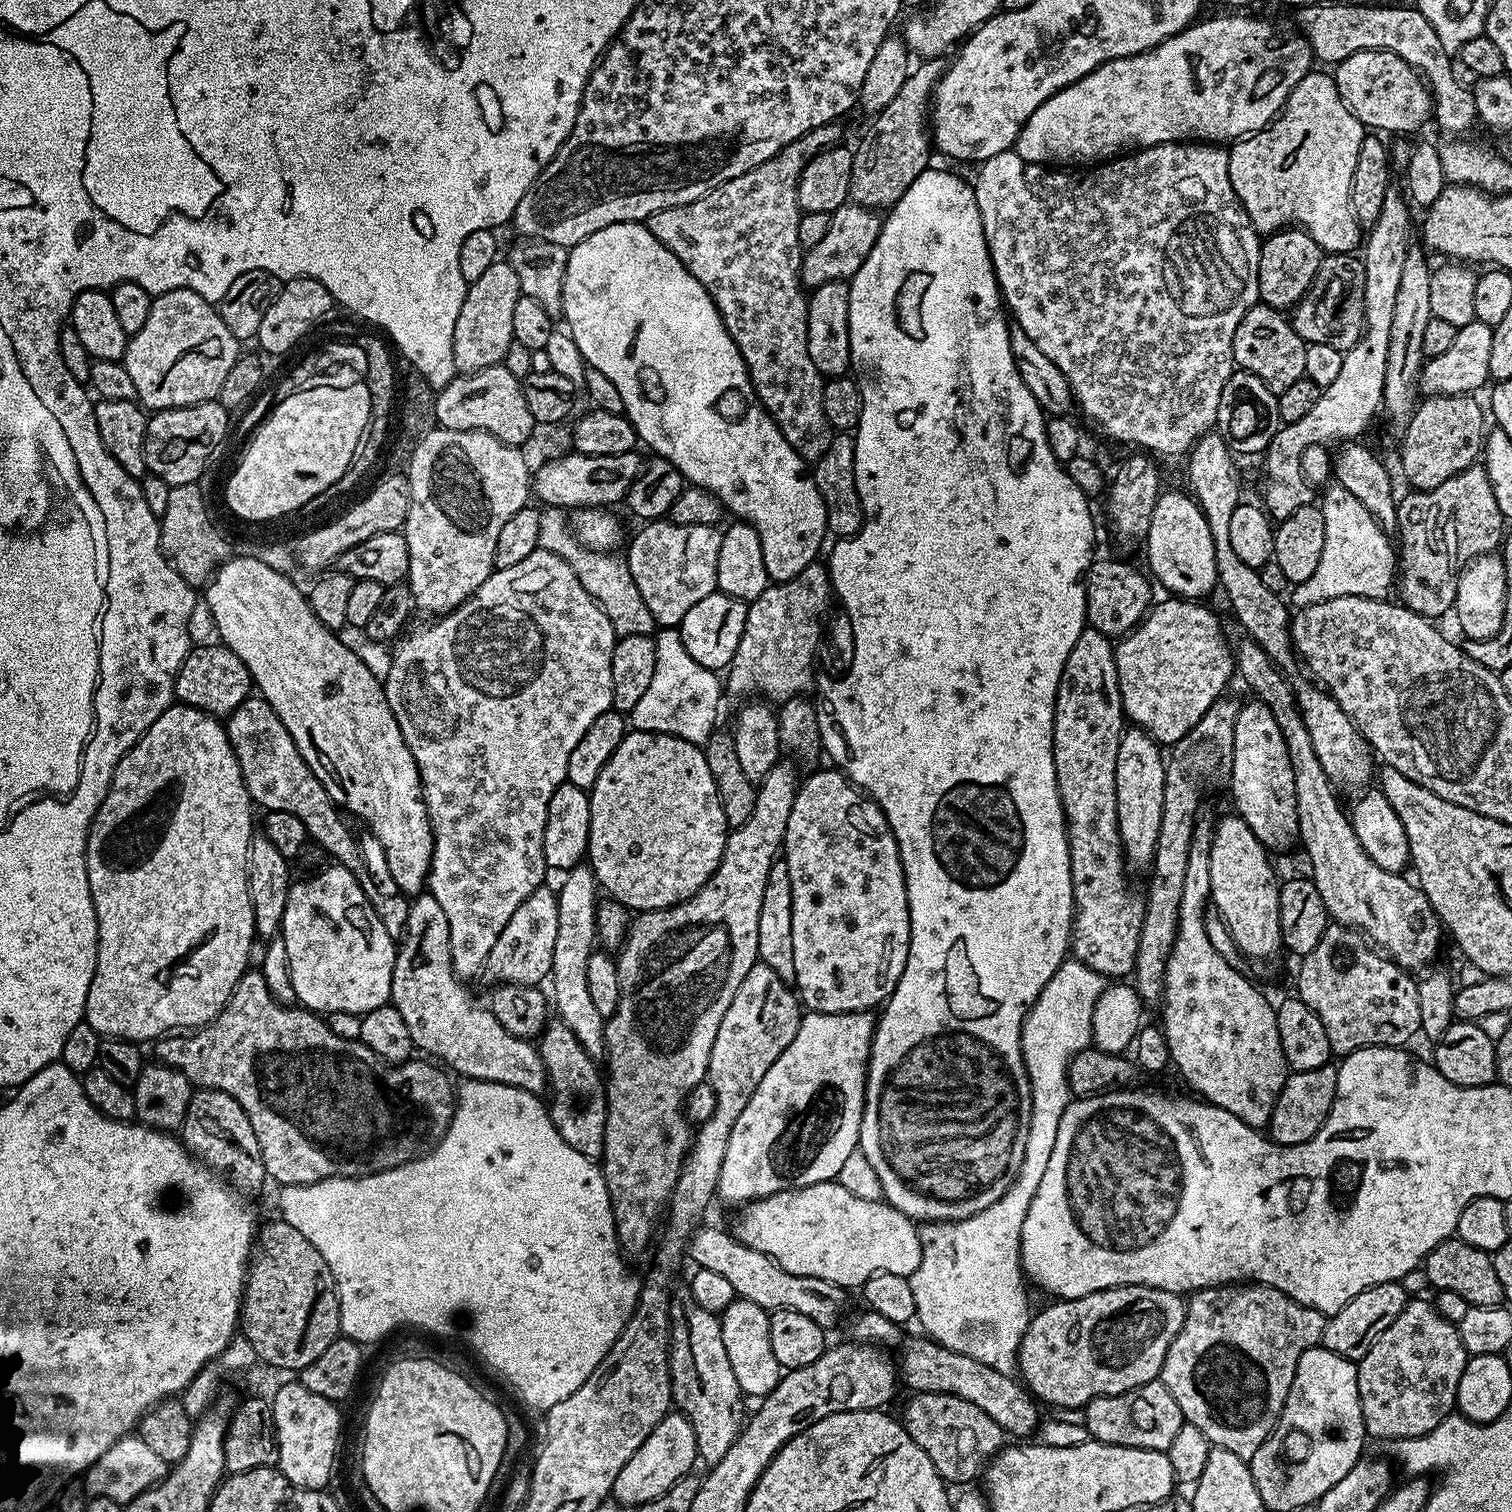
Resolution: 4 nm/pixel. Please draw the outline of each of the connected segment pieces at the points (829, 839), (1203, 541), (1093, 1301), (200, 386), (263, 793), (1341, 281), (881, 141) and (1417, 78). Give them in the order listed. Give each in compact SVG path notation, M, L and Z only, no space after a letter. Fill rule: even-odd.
M816 772L805 784L803 781L799 785L782 845L792 883L794 988L808 1012L826 1014L879 1009L902 978L910 942L910 914L900 845L880 805L875 802L852 804L853 785L847 776L836 772Z
M1161 491L1154 502L1154 510L1150 514L1150 530L1146 537L1148 544L1148 568L1147 571L1154 577L1155 583L1165 588L1165 593L1176 598L1200 598L1212 587L1216 588L1217 574L1215 564L1215 538L1214 528L1207 524L1207 518L1203 510L1187 491L1167 492Z
M1123 1284L1117 1288L1107 1288L1101 1292L1086 1294L1082 1298L1074 1298L1073 1300L1057 1299L1052 1303L1056 1304L1042 1309L1037 1316L1035 1313L1028 1321L1028 1328L1024 1332L1024 1337L1020 1343L1020 1350L1016 1354L1018 1376L1024 1388L1037 1401L1043 1402L1045 1400L1046 1403L1053 1404L1056 1408L1076 1408L1076 1410L1083 1409L1084 1405L1089 1404L1096 1396L1117 1396L1126 1390L1134 1390L1138 1386L1148 1384L1151 1380L1157 1379L1162 1370L1162 1362L1166 1358L1166 1350L1170 1348L1170 1342L1174 1342L1174 1338L1182 1326L1184 1309L1186 1307L1186 1300L1183 1295L1171 1292L1170 1290L1151 1288L1145 1284Z
M179 288L153 299L150 318L138 334L129 336L122 363L134 381L136 400L145 409L185 408L217 399L226 374L242 355L240 348L241 341L230 334L209 301L194 294L194 290Z
M252 698L240 705L235 712L231 713L226 720L226 731L228 741L231 742L232 748L236 751L236 760L240 763L240 769L244 775L244 784L248 788L253 801L260 804L264 810L274 812L295 812L308 827L308 835L315 840L330 854L332 858L343 865L344 868L357 874L363 873L364 860L357 842L354 840L351 832L340 820L337 805L330 799L328 791L318 782L318 778L306 766L294 738L286 730L286 726L278 718L278 714L266 702Z
M1352 254L1325 255L1320 261L1314 282L1306 290L1300 303L1291 309L1292 329L1307 345L1334 346L1334 350L1345 353L1359 342L1360 333L1364 329L1364 294L1366 278L1363 263Z
M928 58L909 71L902 90L886 106L886 110L871 117L872 125L864 132L864 141L852 152L852 173L848 200L873 210L891 209L910 190L910 182L929 167L930 152L930 101L940 75L944 73L945 61Z
M1366 50L1350 54L1350 58L1335 65L1334 79L1342 102L1364 123L1365 129L1408 134L1404 132L1422 127L1427 120L1429 123L1433 115L1432 94L1424 77L1393 52Z

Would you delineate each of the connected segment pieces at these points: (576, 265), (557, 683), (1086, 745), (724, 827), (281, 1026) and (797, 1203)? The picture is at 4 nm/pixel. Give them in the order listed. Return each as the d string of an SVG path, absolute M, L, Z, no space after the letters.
M647 223L611 224L590 234L571 248L566 262L566 278L562 282L562 320L568 323L566 331L574 338L585 365L594 370L602 370L602 374L606 374L606 378L610 378L610 382L618 386L618 394L622 394L624 403L624 415L636 428L637 437L643 443L645 440L653 448L651 451L655 455L670 461L684 475L689 485L705 488L707 492L717 496L727 511L729 508L736 515L734 517L739 518L743 523L752 525L757 531L757 534L760 535L761 552L764 555L769 581L793 580L815 561L812 559L819 554L820 543L823 542L828 532L828 507L824 504L813 473L809 465L794 450L794 446L786 442L782 430L778 430L778 426L772 421L772 415L760 404L746 362L734 338L730 338L720 317L718 306L710 298L706 286L702 286L702 282L698 282L698 278L694 278L694 274L690 274L690 270L682 266L682 262L678 262L676 255L666 245L658 242L658 238L654 238Z
M543 550L531 552L529 556L522 558L522 562L509 568L496 568L488 575L486 582L478 586L472 597L437 620L440 620L437 624L420 628L417 632L409 631L403 638L395 641L392 665L388 668L388 677L383 677L382 683L390 710L420 772L424 804L428 807L428 821L432 823L432 863L428 869L426 888L442 906L449 920L451 970L461 981L469 982L479 972L485 971L490 950L494 950L498 934L506 930L510 914L514 914L514 910L522 906L522 902L535 888L545 883L544 827L548 817L548 803L556 789L565 783L568 759L574 746L578 746L588 727L603 712L612 708L612 651L618 637L610 618L595 598L583 588L572 565L558 553Z
M1085 627L1078 642L1074 642L1074 650L1070 650L1070 658L1066 658L1056 691L1056 718L1052 722L1052 761L1056 767L1056 784L1060 788L1060 805L1064 807L1068 843L1072 849L1074 919L1070 952L1091 972L1099 972L1105 978L1124 978L1132 967L1137 967L1138 941L1142 927L1141 917L1128 916L1127 906L1120 904L1118 893L1112 892L1120 884L1120 864L1116 861L1116 755L1125 724L1113 641L1096 628Z
M629 731L624 741L614 750L614 754L606 762L606 766L598 774L596 783L590 789L590 803L592 817L590 818L590 830L588 831L587 859L590 867L596 873L596 878L601 889L609 892L615 903L624 905L629 910L647 910L657 908L669 908L691 898L704 884L711 881L712 876L723 858L724 847L727 844L730 827L724 817L723 806L720 804L719 794L716 792L715 779L707 765L705 753L688 740L682 740L679 736L670 736L663 732L637 732Z
M260 986L249 1000L237 999L229 1003L224 1011L210 1024L203 1025L187 1034L165 1034L155 1041L155 1059L166 1067L176 1068L197 1089L213 1088L222 1090L233 1096L248 1112L250 1122L256 1128L258 1146L262 1154L264 1170L269 1181L277 1180L280 1186L290 1184L313 1184L331 1176L368 1176L376 1172L376 1164L384 1164L384 1156L388 1156L388 1112L384 1112L384 1100L376 1096L376 1070L382 1064L380 1056L370 1050L358 1038L343 1040L336 1032L331 1032L323 1024L321 1017L300 1006L282 1006L280 1001L272 997L267 988Z
M839 1182L811 1184L764 1196L761 1200L745 1203L739 1212L740 1217L730 1225L732 1235L741 1244L773 1256L783 1268L790 1270L790 1274L822 1278L845 1290L853 1290L859 1289L871 1276L880 1272L909 1277L920 1265L921 1243L917 1225L887 1202L876 1198L854 1198L854 1194L850 1194L850 1190L843 1188Z

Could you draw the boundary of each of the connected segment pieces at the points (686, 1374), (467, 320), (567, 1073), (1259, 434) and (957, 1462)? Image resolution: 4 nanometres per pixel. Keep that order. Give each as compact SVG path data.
M677 1287L673 1291L668 1317L671 1322L668 1327L668 1369L672 1379L672 1403L694 1430L699 1459L711 1466L730 1450L742 1427L742 1393L738 1378L734 1378L726 1346L722 1343L719 1315L702 1310L687 1287Z
M497 258L494 266L485 272L466 290L462 310L458 310L458 322L454 322L454 362L460 374L477 372L501 363L513 344L514 305L520 297L518 274L507 259Z
M562 1022L547 1025L539 1037L538 1051L544 1063L547 1083L552 1083L550 1115L558 1134L562 1134L562 1138L570 1142L578 1154L586 1154L586 1158L597 1162L603 1161L608 1108L605 1081L601 1069L600 1072L596 1069L597 1061Z
M1243 370L1233 371L1232 377L1222 386L1214 425L1215 431L1233 453L1259 457L1267 451L1282 425L1276 397L1277 393L1270 391L1262 378Z
M918 1392L909 1395L908 1405L904 1408L902 1423L904 1429L926 1450L930 1462L940 1471L940 1477L949 1485L964 1484L981 1475L986 1462L1001 1451L1000 1443L1006 1440L1006 1434L974 1402L958 1398L954 1394L930 1394Z

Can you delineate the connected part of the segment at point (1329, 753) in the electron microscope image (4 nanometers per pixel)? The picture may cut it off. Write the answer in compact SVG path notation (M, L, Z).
M1298 686L1296 690L1304 725L1310 736L1310 742L1314 746L1314 754L1318 754L1325 772L1329 774L1335 773L1335 768L1344 768L1345 774L1353 776L1354 779L1366 779L1368 767L1371 766L1373 760L1369 745L1357 735L1358 729L1353 717L1347 716L1340 708L1338 701L1332 699L1331 695L1325 694L1325 691L1319 687L1316 688L1312 686L1299 688Z

